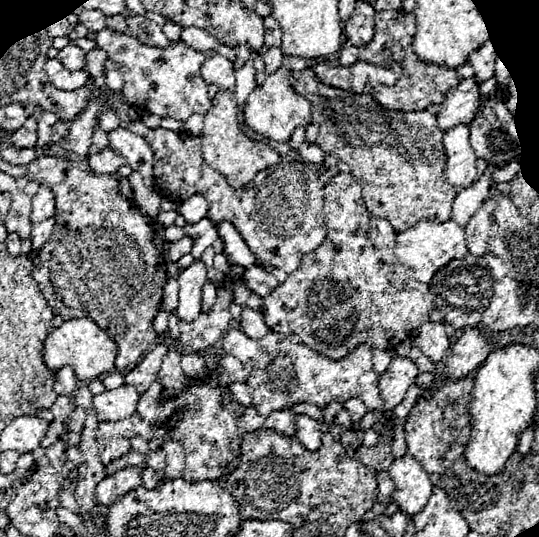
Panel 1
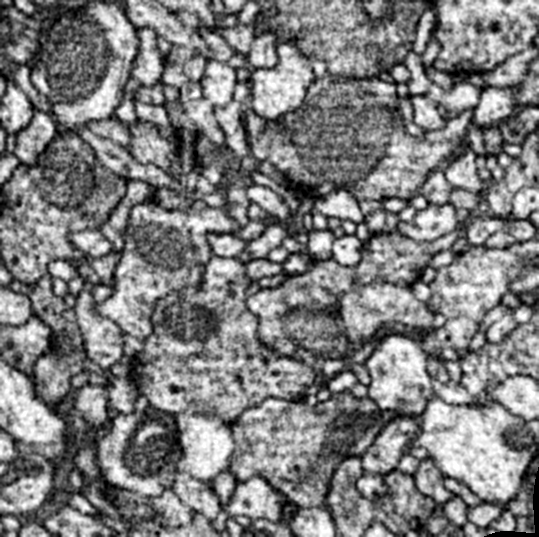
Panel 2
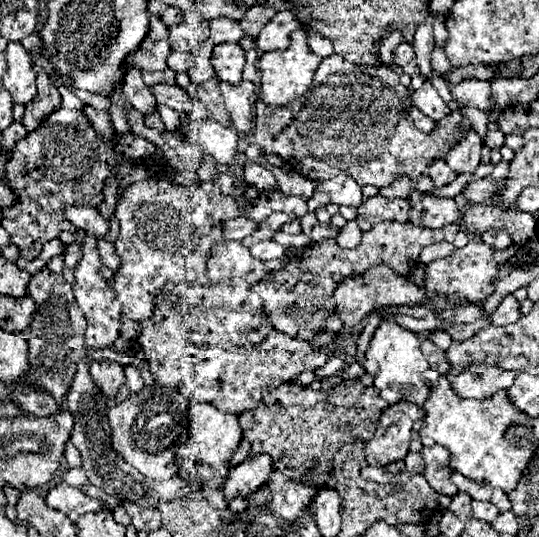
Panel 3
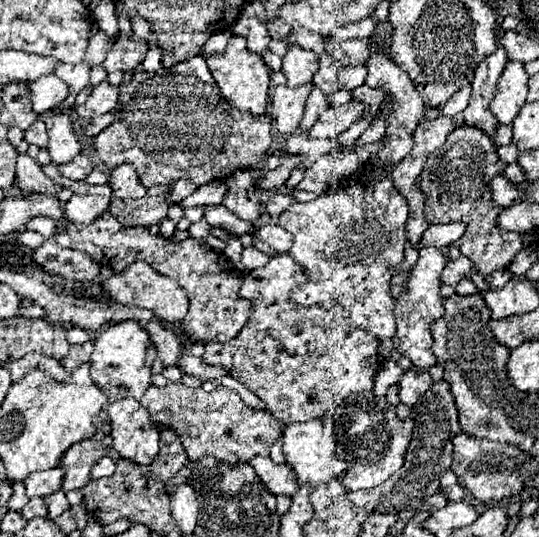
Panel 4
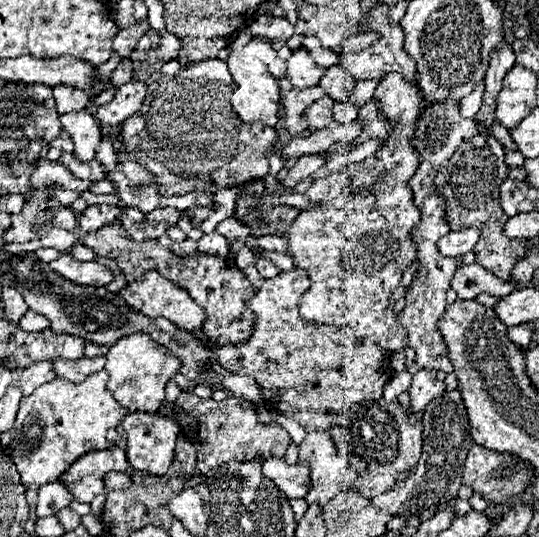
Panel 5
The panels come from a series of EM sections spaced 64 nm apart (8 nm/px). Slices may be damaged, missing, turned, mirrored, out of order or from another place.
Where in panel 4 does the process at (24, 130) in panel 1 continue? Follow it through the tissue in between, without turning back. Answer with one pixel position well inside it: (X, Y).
(37, 134)

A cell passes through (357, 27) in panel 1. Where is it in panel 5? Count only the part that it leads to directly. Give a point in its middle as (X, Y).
(83, 478)

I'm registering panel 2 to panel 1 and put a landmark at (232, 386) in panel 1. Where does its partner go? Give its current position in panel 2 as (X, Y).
(175, 198)

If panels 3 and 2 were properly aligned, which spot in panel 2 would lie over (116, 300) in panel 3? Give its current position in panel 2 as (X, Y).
(118, 321)

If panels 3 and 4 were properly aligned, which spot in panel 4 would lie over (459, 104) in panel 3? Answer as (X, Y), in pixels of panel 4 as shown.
(69, 102)

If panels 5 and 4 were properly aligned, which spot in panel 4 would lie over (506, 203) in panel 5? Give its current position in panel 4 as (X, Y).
(495, 196)

